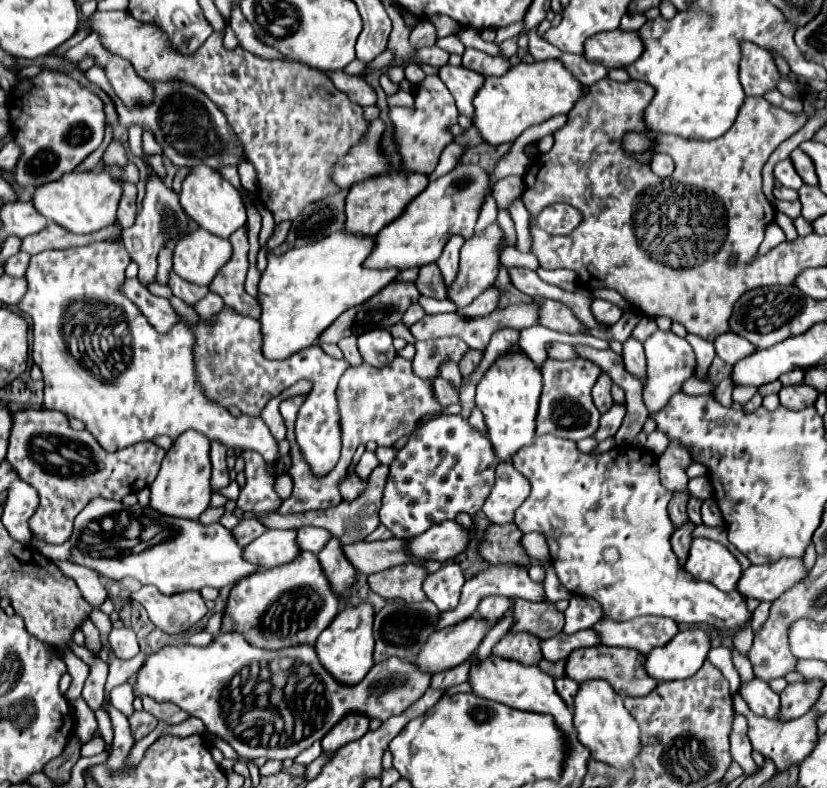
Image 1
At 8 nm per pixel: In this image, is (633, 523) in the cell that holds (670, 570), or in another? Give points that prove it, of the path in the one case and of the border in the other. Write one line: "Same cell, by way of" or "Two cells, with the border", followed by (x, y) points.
Same cell, by way of (646, 547)

